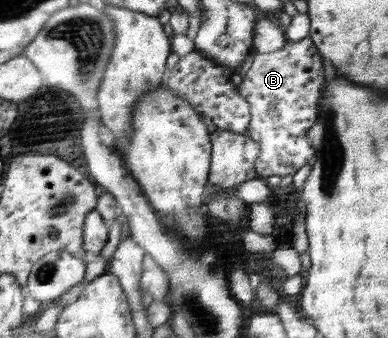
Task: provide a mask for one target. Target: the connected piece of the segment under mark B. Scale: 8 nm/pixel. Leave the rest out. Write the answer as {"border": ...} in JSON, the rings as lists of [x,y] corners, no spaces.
{"border":[[[306,36],[296,43],[287,41],[282,49],[272,53],[256,53],[254,62],[244,78],[238,78],[242,83],[239,94],[244,96],[252,109],[252,121],[249,125],[249,137],[256,140],[261,147],[261,155],[255,163],[258,176],[267,179],[270,176],[294,175],[308,160],[315,155],[315,147],[309,139],[309,130],[318,119],[318,102],[323,97],[326,86],[321,53],[316,45]]]}

